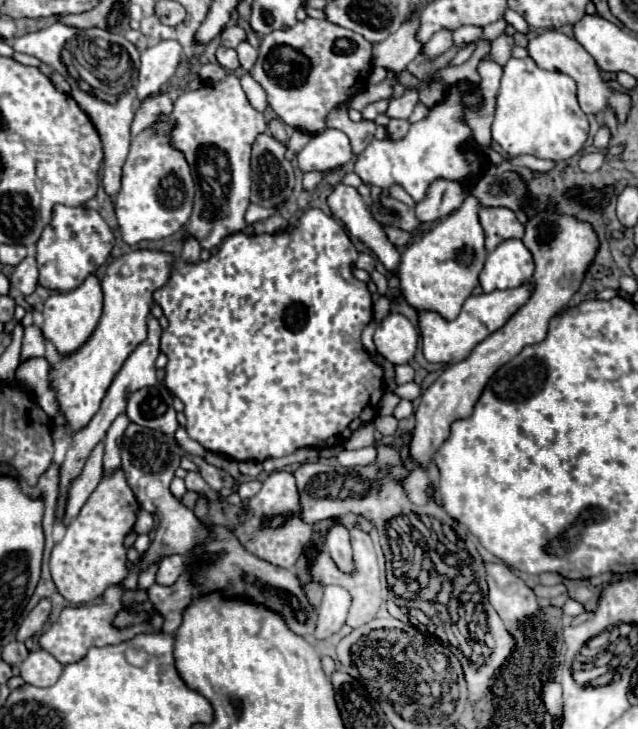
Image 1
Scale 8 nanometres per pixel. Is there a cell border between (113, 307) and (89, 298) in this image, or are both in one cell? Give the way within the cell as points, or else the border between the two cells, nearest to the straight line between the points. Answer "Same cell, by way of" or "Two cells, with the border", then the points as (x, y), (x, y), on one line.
Two cells, with the border (63, 357), (68, 357), (83, 347), (93, 336), (99, 324), (104, 303), (100, 281)

